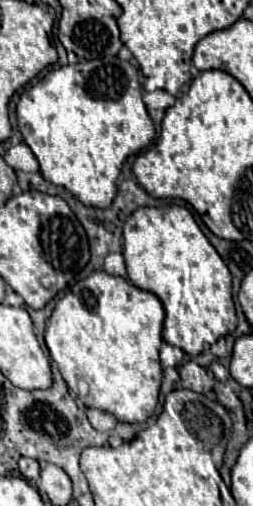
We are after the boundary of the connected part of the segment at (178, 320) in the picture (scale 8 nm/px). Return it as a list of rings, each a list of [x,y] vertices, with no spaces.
[[[185,206],[137,208],[123,226],[123,256],[127,278],[143,290],[159,296],[165,308],[163,340],[195,356],[205,352],[219,336],[227,336],[237,326],[231,272],[215,252]]]

